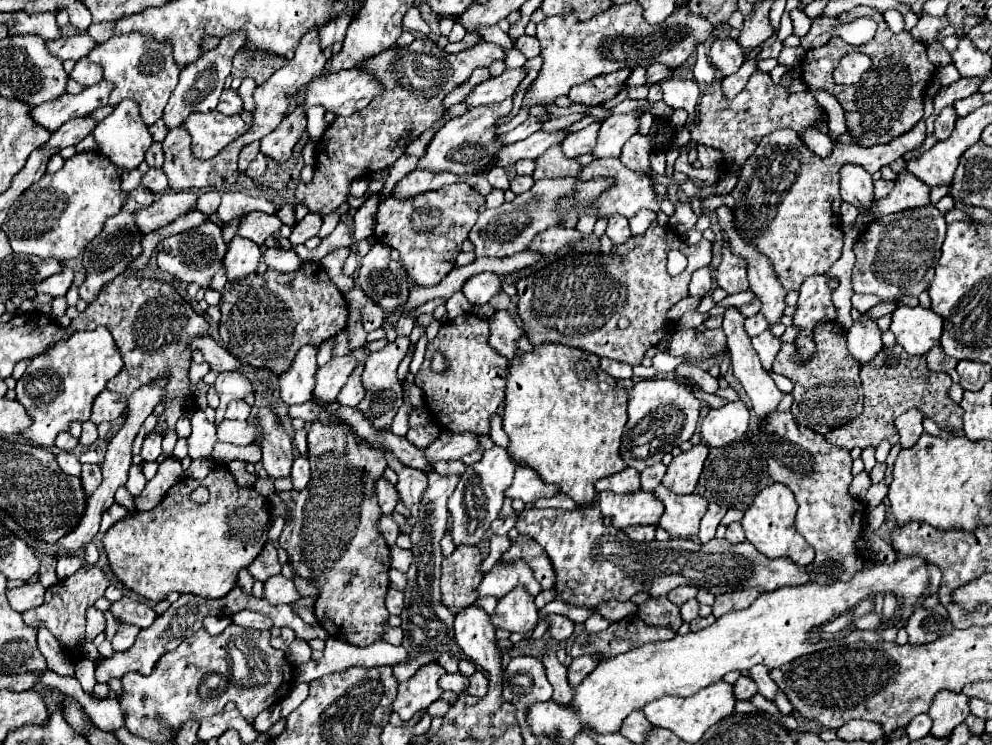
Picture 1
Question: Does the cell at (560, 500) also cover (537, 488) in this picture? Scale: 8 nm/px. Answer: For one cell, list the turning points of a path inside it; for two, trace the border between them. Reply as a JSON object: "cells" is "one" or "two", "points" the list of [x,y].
{"cells":"two","points":[[534,503],[542,498],[556,497],[559,493],[562,492]]}

